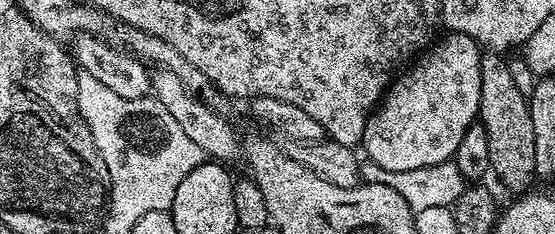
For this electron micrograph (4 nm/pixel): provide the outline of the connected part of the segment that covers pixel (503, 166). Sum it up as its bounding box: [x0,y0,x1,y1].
[478,51,536,195]

